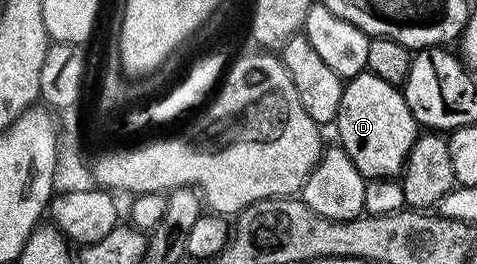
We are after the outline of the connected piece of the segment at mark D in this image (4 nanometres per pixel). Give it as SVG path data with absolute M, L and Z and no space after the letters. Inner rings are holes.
M362 72L350 78L343 86L341 107L335 116L333 129L339 132L338 144L353 159L353 167L361 171L364 179L391 179L402 174L407 156L416 139L419 138L421 127L413 119L413 111L409 111L409 103L405 103L402 92L396 86L385 83L385 79L377 79L377 75Z

